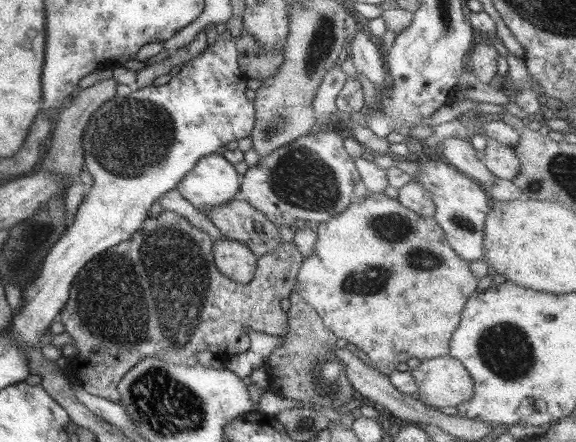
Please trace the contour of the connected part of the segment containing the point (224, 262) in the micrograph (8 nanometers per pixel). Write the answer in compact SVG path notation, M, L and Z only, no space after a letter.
M228 238L213 239L212 255L218 271L228 279L242 285L254 279L258 256L247 245Z

